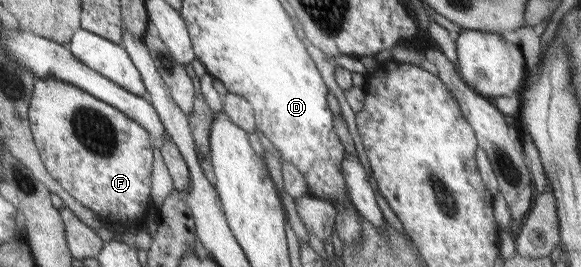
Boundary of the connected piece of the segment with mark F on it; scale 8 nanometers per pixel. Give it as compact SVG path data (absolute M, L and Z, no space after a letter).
M52 77L34 80L28 124L47 173L79 205L121 229L145 217L153 155L143 126L85 90Z

